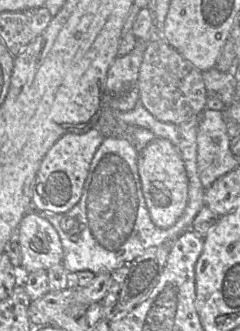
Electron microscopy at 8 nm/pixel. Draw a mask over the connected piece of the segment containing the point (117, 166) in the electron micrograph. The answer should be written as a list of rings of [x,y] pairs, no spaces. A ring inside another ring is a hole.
[[[105,137],[91,161],[79,202],[64,213],[38,211],[39,216],[48,220],[59,234],[63,247],[62,265],[70,275],[85,270],[95,275],[111,273],[148,248],[172,243],[190,230],[193,219],[182,230],[173,229],[173,226],[162,229],[153,223],[142,193],[138,154],[128,138]]]

